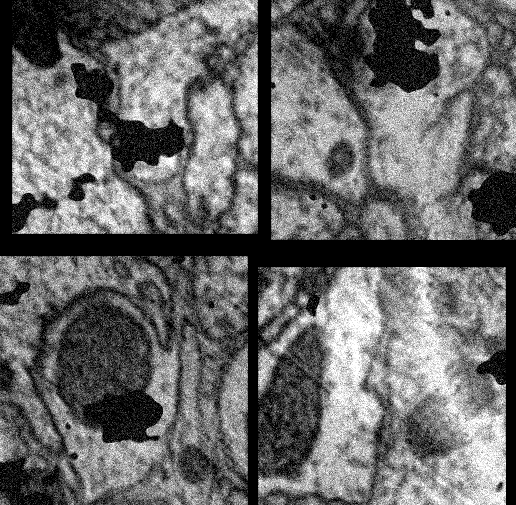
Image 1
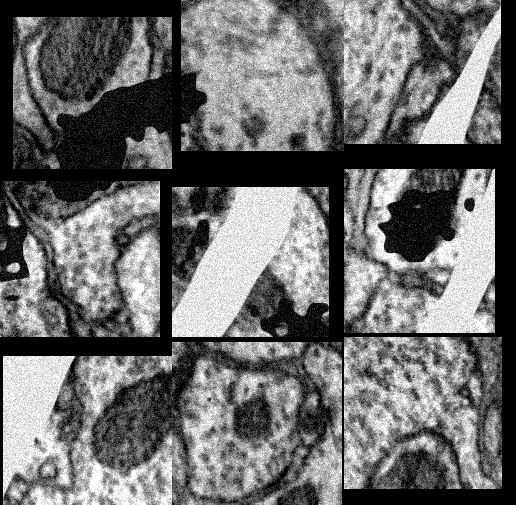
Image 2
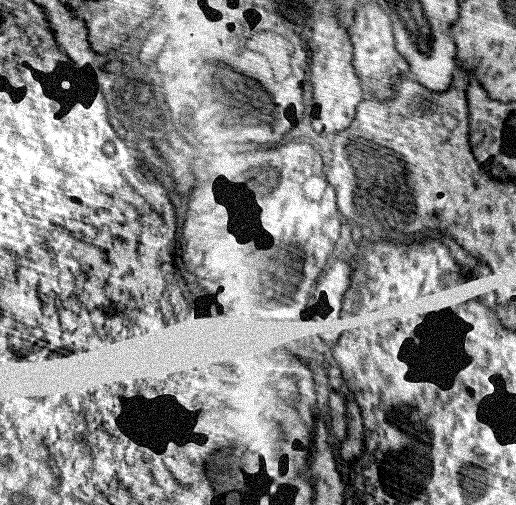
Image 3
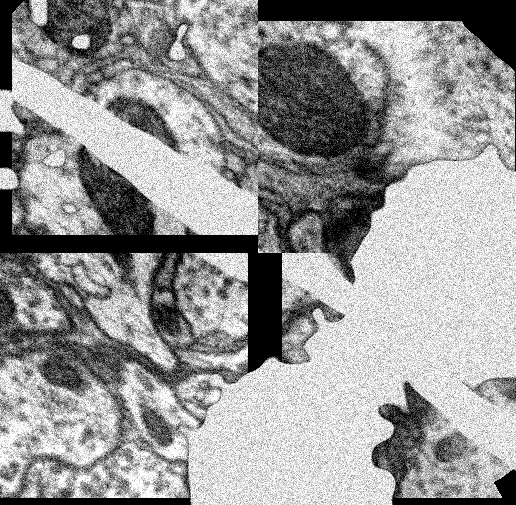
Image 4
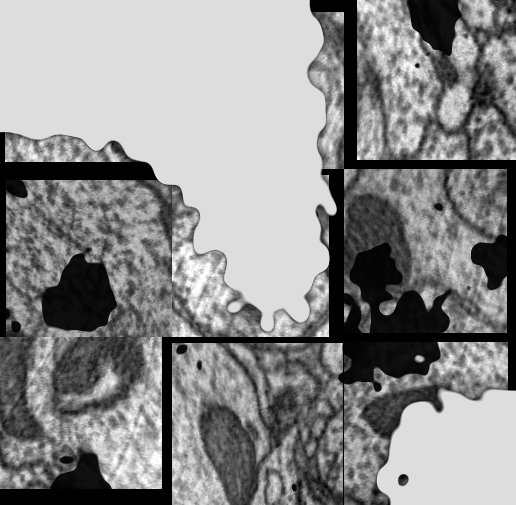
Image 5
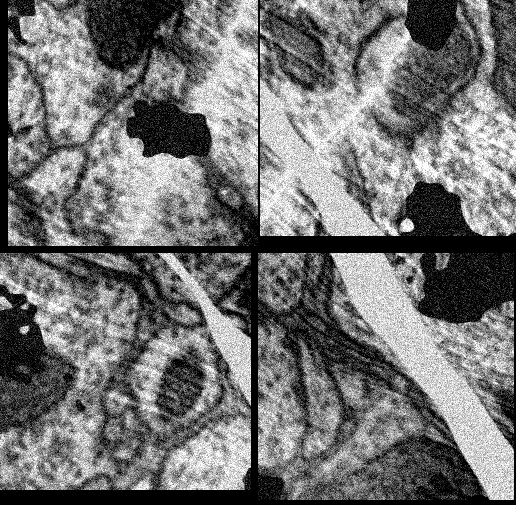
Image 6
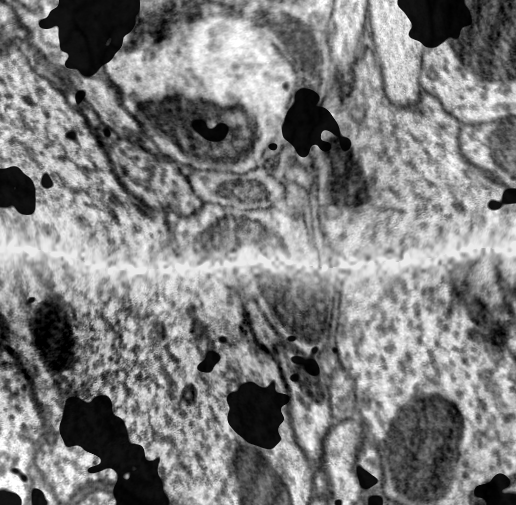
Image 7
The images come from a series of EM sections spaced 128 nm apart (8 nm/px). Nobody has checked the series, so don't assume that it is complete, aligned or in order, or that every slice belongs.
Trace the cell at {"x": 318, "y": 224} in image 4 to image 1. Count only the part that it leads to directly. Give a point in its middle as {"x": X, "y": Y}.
{"x": 208, "y": 173}

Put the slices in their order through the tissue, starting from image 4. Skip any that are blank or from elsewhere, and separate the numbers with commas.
4, 1, 2, 6, 5, 3, 7

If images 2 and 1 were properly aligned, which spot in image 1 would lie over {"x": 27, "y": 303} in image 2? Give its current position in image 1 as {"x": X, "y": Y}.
{"x": 98, "y": 133}

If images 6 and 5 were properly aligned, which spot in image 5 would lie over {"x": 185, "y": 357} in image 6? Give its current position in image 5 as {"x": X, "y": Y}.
{"x": 286, "y": 409}

